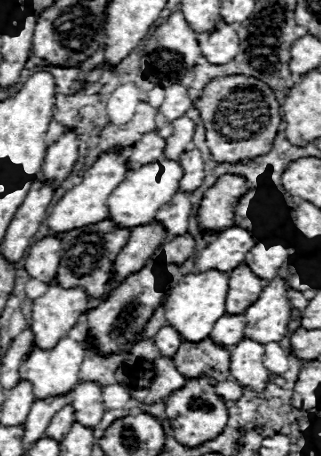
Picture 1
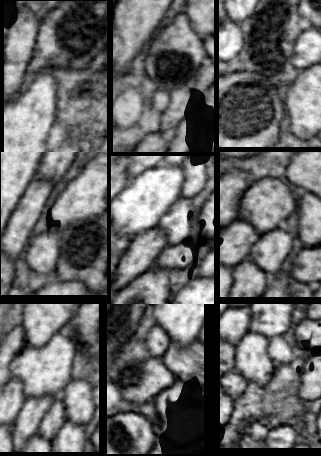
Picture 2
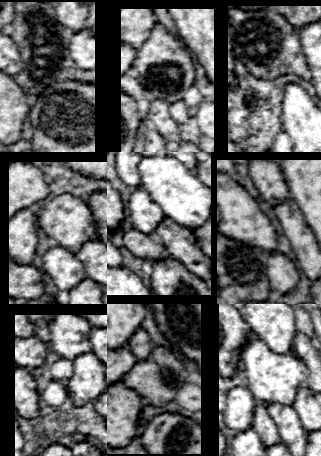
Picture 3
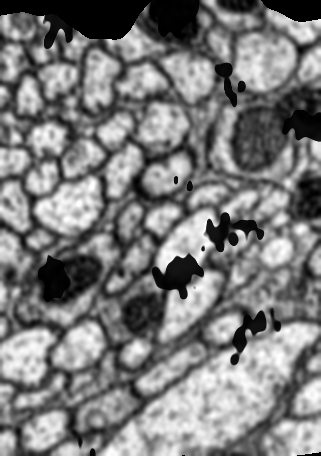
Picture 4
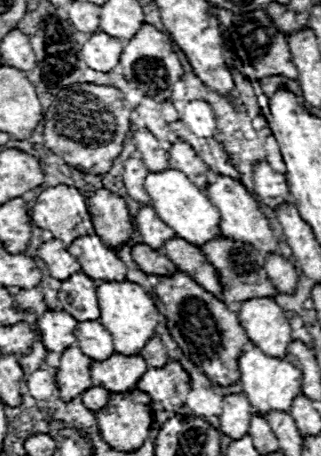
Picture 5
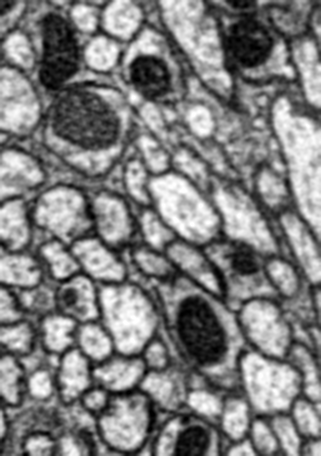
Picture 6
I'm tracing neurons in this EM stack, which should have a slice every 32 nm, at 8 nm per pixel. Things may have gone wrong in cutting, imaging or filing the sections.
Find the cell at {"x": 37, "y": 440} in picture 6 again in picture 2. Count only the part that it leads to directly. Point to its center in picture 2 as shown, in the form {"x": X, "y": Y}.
{"x": 284, "y": 438}

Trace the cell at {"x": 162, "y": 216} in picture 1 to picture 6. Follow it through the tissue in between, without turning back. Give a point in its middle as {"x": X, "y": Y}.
{"x": 157, "y": 238}

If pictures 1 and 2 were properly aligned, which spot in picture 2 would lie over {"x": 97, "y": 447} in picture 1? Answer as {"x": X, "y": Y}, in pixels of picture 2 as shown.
{"x": 89, "y": 442}

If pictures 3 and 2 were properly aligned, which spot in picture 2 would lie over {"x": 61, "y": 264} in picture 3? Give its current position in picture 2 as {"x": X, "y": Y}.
{"x": 272, "y": 246}

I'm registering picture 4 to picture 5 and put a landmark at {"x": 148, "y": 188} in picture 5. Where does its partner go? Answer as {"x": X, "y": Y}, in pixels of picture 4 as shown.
{"x": 198, "y": 211}

